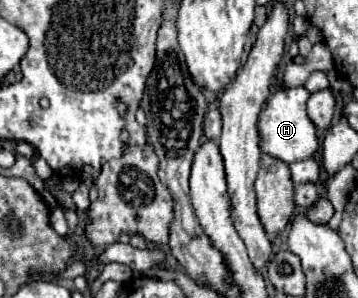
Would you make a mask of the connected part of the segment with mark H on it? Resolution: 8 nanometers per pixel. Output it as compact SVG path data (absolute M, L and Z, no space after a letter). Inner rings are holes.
M284 87L272 93L260 111L258 117L258 133L260 133L260 149L262 153L268 153L284 163L296 163L302 159L308 159L318 149L318 129L310 121L306 113L306 101L308 91L304 87Z

